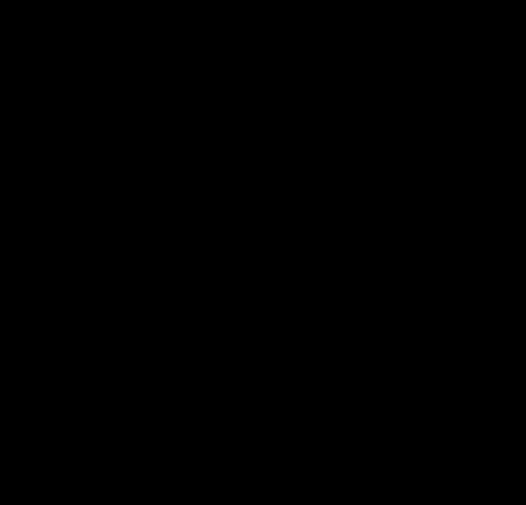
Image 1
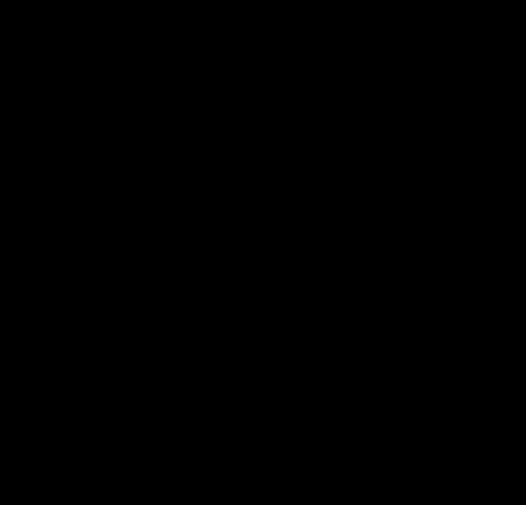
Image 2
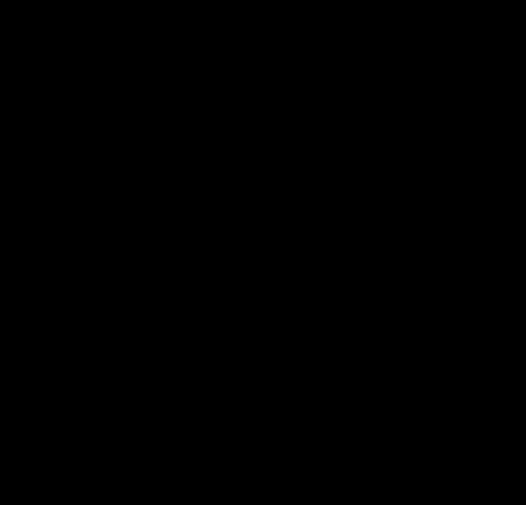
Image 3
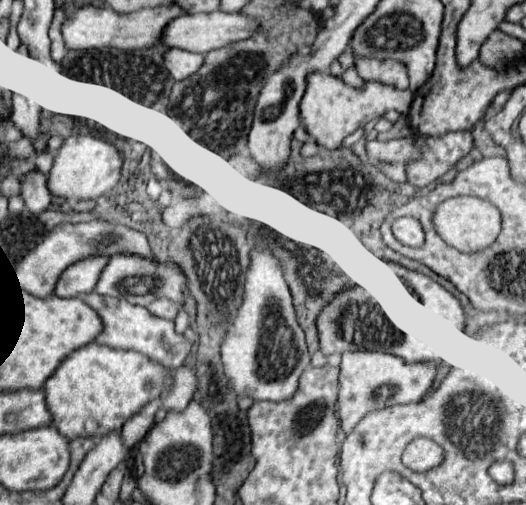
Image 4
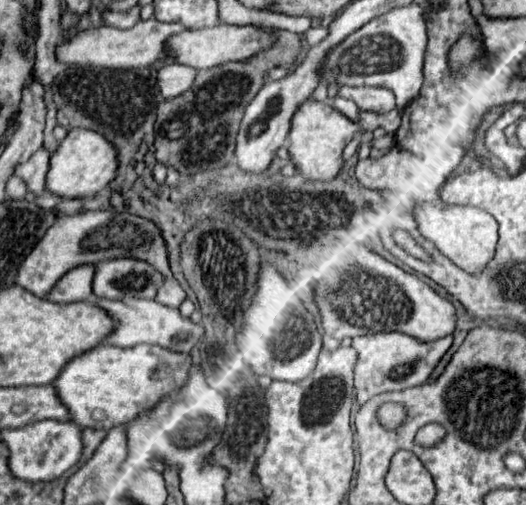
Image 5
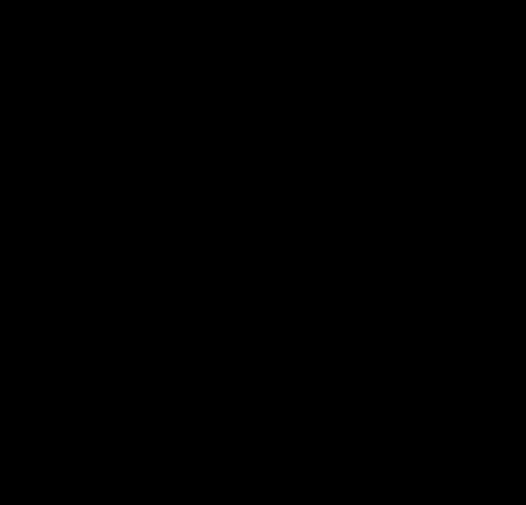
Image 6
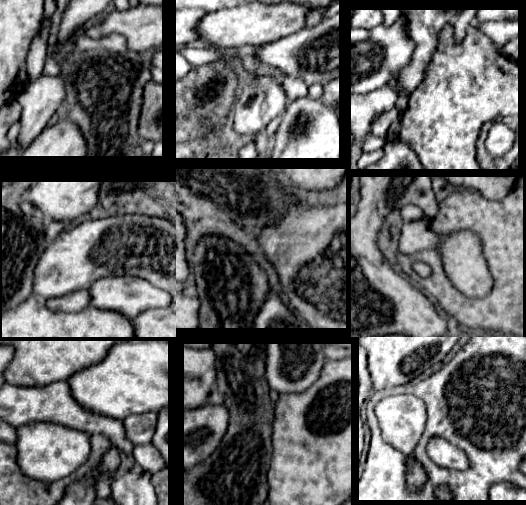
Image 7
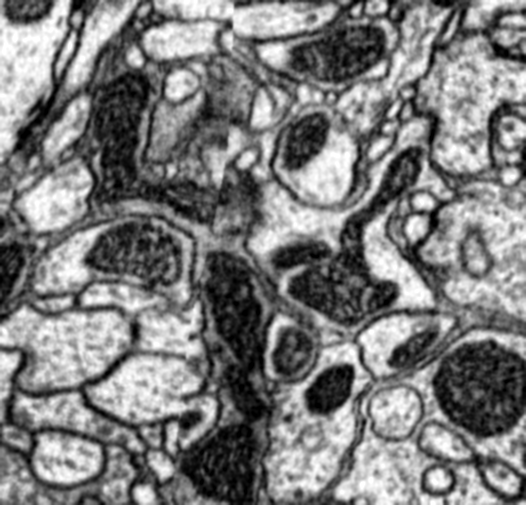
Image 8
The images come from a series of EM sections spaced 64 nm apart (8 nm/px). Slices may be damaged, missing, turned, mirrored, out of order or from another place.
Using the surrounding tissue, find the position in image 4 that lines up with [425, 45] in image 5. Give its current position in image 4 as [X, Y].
[440, 24]

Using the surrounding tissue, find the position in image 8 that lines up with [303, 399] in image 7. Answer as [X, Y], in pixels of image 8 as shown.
[297, 384]

